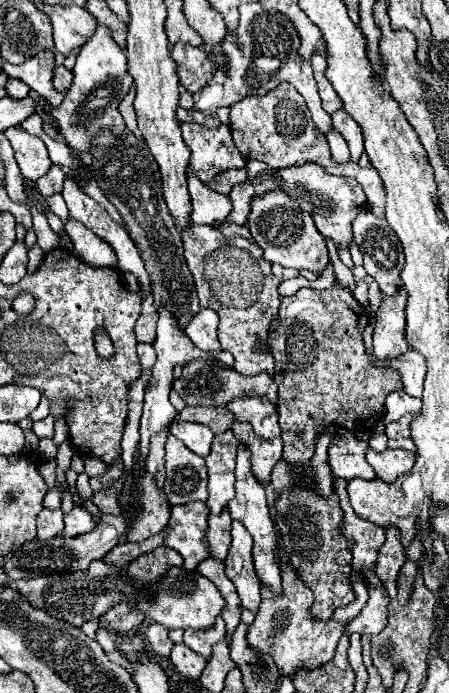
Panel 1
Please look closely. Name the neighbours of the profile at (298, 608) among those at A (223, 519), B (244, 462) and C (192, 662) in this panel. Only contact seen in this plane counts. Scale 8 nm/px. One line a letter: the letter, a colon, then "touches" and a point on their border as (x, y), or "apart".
A: apart
B: touches (280, 575)
C: apart

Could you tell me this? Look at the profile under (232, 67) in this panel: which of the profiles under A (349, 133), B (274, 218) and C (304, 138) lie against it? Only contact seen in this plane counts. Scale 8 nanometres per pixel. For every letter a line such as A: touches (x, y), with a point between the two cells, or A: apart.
A: touches (331, 122)
B: apart
C: touches (298, 93)

